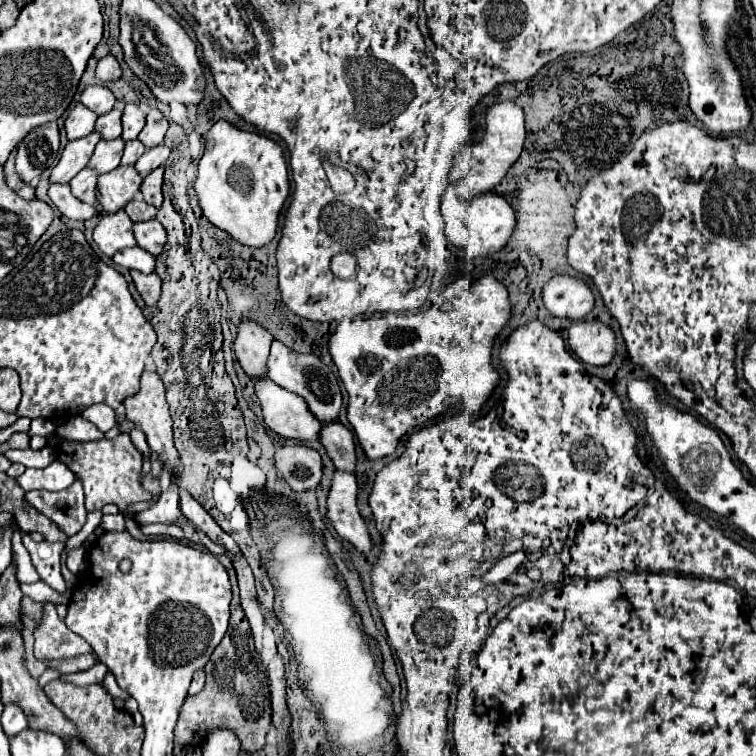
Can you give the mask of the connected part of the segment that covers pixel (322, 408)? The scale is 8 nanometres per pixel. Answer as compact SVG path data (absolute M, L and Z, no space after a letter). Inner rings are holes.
M278 339L272 341L270 347L270 355L268 355L268 377L282 385L284 389L304 397L304 401L308 403L308 409L320 419L320 421L334 421L338 419L340 407L342 407L342 393L338 387L338 379L332 373L332 369L322 363L316 355L312 353L296 353L290 347L286 347L284 343L280 343Z

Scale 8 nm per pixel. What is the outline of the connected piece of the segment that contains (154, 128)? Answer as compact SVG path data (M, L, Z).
M150 109L150 111L148 111L148 117L146 117L146 125L144 125L144 129L140 131L138 139L140 139L146 147L160 145L162 139L164 139L166 129L168 129L166 117L164 117L158 109Z

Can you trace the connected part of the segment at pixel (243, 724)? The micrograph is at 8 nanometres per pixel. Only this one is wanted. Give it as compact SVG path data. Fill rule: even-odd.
M220 557L222 565L230 573L232 581L232 605L230 605L230 627L226 631L226 637L220 641L220 645L214 649L208 665L206 665L206 685L202 693L194 697L186 697L186 705L182 707L182 713L178 717L178 725L174 729L174 745L176 747L202 747L204 739L216 731L216 729L228 729L240 739L240 749L246 753L256 753L264 747L264 737L270 727L270 693L266 693L266 667L260 659L260 655L254 649L250 625L246 621L246 615L240 605L238 595L238 583L232 563L226 557ZM244 695L246 695L246 717L244 713Z

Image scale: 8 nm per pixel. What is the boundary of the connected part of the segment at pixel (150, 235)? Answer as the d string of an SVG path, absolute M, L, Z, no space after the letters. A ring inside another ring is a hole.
M158 219L134 223L134 237L138 245L152 255L160 255L166 245L166 231Z

